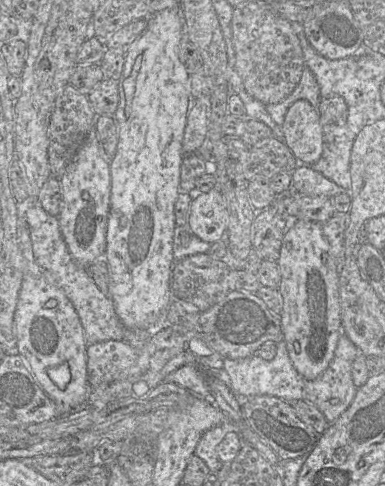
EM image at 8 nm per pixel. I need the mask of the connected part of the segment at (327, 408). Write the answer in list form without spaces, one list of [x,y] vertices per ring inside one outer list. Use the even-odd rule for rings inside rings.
[[[341,333],[334,352],[333,359],[326,370],[314,380],[305,379],[293,366],[286,348],[286,343],[276,343],[276,354],[271,360],[264,360],[258,354],[242,359],[223,359],[223,369],[207,370],[224,382],[229,382],[237,396],[248,398],[258,395],[272,395],[289,403],[297,400],[307,401],[316,406],[327,422],[333,424],[348,404],[353,401],[357,387],[351,377],[352,364],[359,350],[350,339]],[[337,399],[336,405],[330,402]]]

